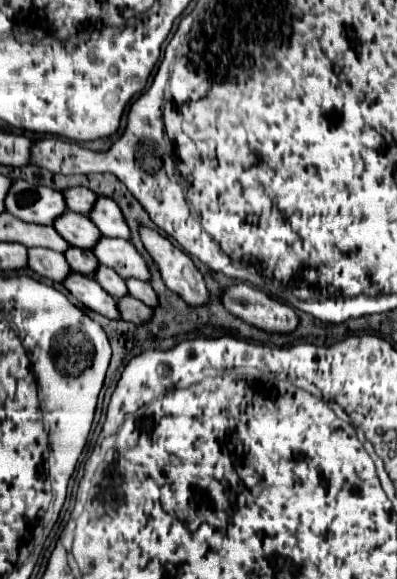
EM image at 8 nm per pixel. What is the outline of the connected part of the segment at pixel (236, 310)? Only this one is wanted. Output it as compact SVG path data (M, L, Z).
M234 284L224 288L220 300L230 314L256 328L268 332L292 332L298 326L294 308L270 298L250 284Z

